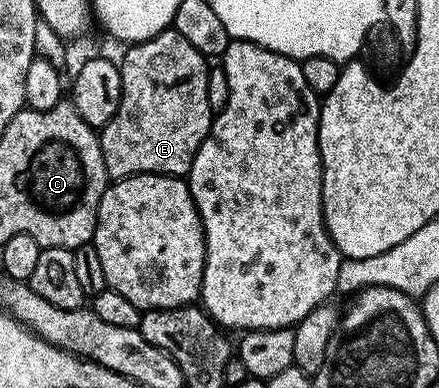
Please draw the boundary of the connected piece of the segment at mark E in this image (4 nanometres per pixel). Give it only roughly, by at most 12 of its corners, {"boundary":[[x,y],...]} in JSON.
{"boundary":[[173,28],[123,58],[107,179],[189,175],[212,69]]}

